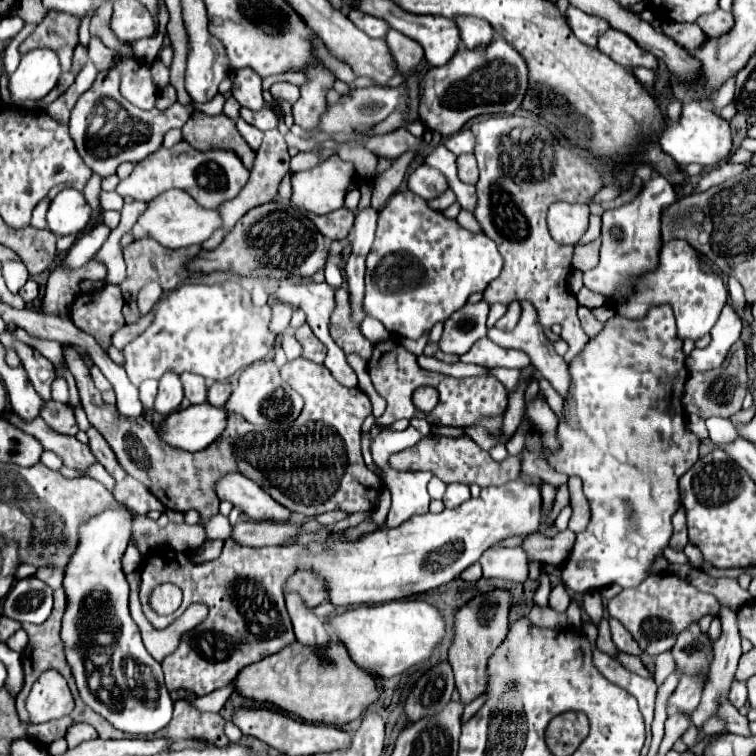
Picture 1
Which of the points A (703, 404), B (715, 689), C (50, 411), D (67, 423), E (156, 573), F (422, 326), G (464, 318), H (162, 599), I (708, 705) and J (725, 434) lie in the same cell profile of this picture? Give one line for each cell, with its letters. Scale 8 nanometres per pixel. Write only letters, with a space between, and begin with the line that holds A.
A
B I
C D
E
F
G
H
J

